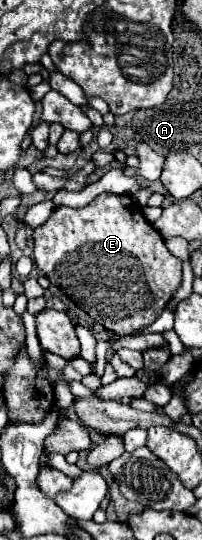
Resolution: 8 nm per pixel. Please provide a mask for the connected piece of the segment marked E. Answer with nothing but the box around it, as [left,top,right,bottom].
[33,193,181,335]

